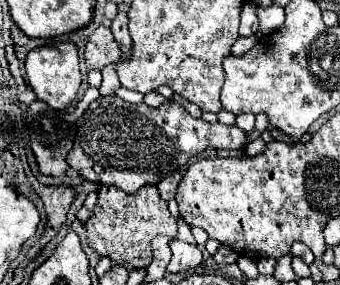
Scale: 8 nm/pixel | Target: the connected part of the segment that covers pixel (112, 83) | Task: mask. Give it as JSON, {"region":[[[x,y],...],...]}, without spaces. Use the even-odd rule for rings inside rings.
{"region":[[[107,64],[101,68],[101,74],[103,74],[103,82],[101,82],[101,88],[99,92],[103,96],[113,96],[113,92],[119,88],[119,76],[117,76],[117,64]]]}

